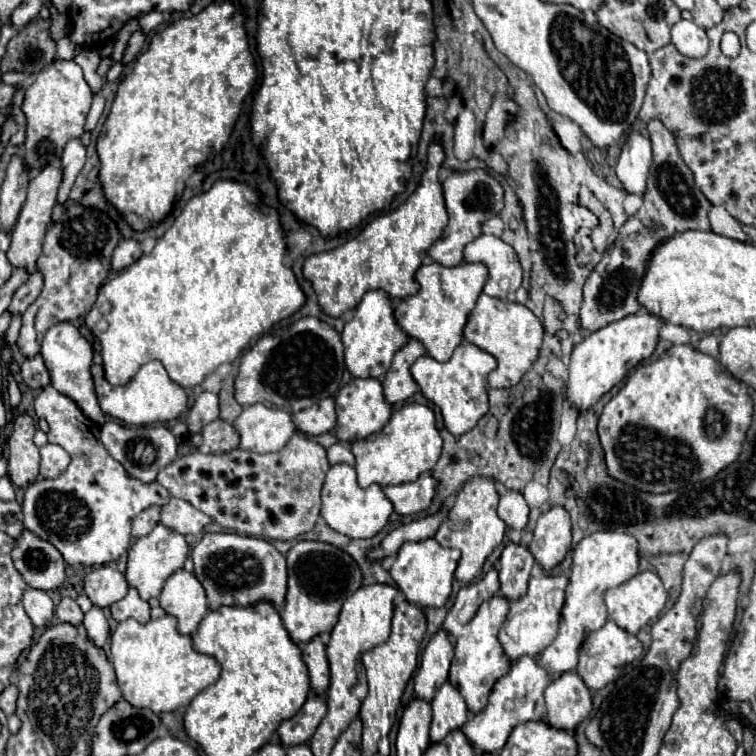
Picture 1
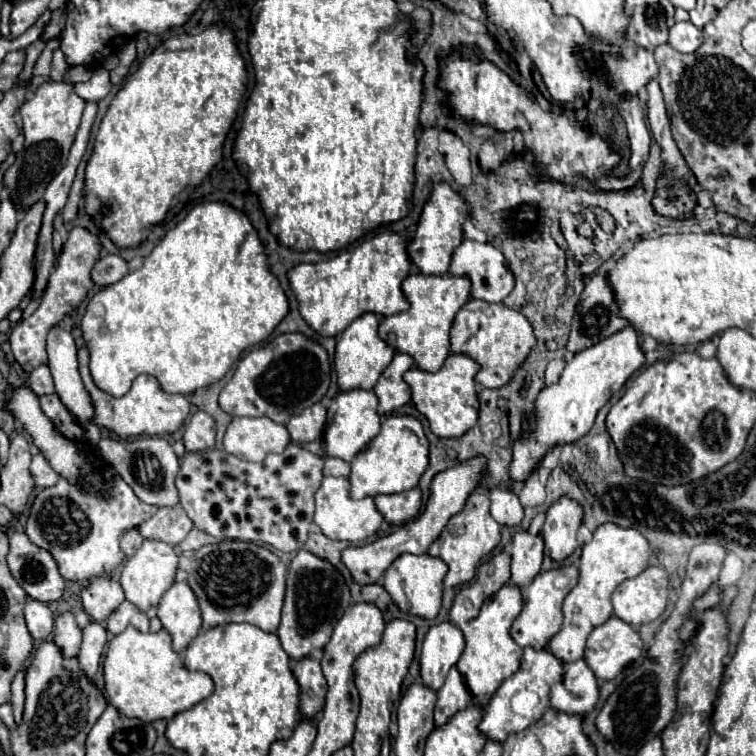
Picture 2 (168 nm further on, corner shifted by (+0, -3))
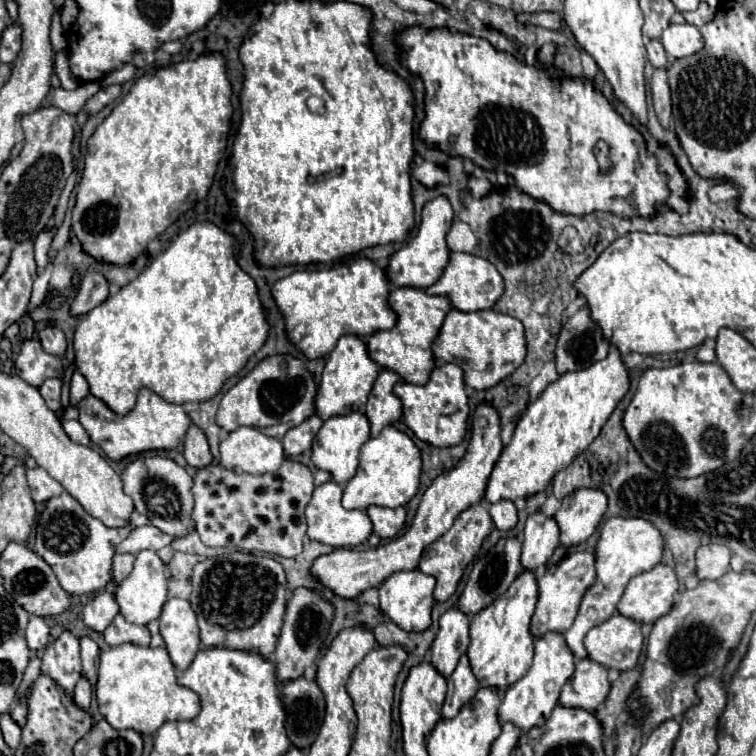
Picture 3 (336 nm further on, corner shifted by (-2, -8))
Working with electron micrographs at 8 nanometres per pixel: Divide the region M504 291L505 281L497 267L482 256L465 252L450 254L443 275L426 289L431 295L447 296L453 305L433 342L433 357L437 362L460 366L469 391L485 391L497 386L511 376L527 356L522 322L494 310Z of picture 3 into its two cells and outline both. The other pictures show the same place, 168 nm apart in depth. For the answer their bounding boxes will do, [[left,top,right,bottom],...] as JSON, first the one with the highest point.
[[426,252,505,312],[432,309,527,391]]

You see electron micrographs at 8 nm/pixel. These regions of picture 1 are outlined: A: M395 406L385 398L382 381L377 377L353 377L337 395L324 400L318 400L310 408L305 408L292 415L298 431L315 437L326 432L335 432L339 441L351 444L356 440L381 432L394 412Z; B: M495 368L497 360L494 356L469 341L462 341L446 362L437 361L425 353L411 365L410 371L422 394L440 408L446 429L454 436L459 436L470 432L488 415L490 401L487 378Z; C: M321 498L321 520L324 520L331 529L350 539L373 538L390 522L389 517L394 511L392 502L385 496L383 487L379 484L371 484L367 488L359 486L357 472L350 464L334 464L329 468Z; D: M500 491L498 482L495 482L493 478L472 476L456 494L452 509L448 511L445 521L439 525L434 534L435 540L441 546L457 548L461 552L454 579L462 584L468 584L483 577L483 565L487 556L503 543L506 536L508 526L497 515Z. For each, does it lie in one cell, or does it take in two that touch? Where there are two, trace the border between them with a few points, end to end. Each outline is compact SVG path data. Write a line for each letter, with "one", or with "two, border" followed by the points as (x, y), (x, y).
A: two, border (334, 397), (334, 410), (336, 413), (335, 431)
B: one
C: one
D: one

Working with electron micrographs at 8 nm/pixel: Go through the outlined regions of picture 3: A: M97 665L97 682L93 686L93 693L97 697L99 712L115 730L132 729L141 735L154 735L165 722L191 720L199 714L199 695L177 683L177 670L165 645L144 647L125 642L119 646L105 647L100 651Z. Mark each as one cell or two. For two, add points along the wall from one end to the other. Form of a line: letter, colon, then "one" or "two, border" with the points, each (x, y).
A: one

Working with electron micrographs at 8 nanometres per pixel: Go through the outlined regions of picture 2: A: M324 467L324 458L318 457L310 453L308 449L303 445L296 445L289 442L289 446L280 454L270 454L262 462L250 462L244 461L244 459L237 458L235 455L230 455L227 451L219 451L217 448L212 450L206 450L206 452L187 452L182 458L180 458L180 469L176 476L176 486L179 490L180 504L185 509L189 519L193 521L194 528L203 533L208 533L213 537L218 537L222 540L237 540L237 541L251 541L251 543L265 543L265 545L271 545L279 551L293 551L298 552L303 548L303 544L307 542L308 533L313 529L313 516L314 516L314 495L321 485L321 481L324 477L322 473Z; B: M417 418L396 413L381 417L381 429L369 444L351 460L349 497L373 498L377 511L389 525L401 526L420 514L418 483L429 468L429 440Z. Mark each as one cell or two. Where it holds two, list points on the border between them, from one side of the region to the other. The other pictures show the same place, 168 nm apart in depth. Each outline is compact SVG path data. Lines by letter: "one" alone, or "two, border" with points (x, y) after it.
A: one
B: two, border (418, 486), (402, 492), (381, 493), (372, 497)

